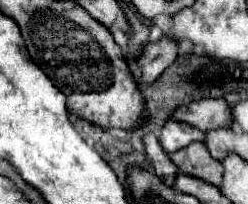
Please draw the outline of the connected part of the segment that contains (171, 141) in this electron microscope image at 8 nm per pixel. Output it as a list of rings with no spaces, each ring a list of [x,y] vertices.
[[[168,120],[164,124],[164,128],[162,128],[162,134],[160,134],[160,146],[168,154],[172,154],[172,152],[188,146],[190,142],[196,142],[196,140],[202,142],[204,140],[204,132],[196,130],[194,126],[176,122],[176,120]]]

